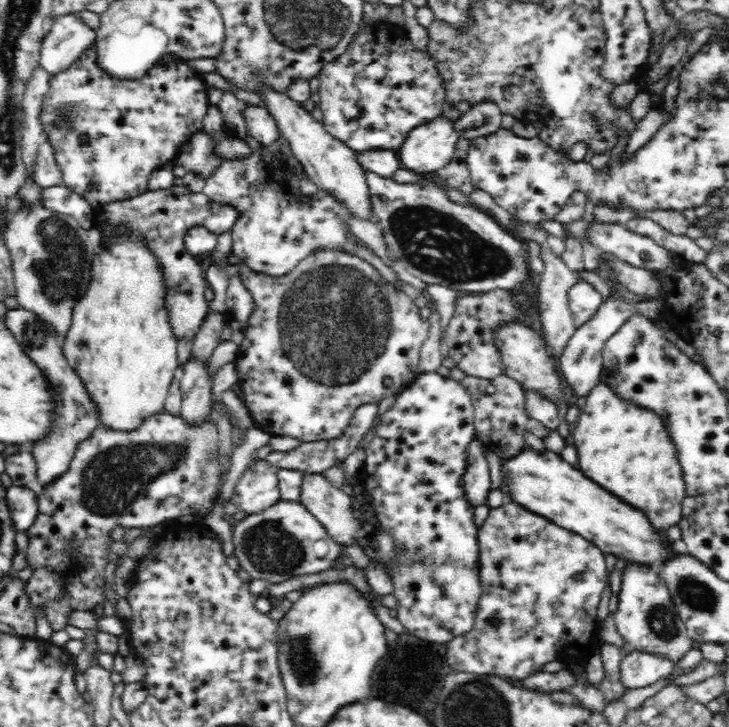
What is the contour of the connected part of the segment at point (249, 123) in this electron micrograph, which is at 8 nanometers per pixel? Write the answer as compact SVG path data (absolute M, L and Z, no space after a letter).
M246 102L246 108L242 108L242 116L249 134L259 142L271 144L280 135L276 121L264 105L258 106Z

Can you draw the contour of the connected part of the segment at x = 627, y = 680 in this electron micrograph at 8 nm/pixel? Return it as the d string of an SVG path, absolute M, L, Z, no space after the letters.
M634 650L625 655L621 667L625 686L636 688L654 684L662 676L675 673L677 661L661 652Z

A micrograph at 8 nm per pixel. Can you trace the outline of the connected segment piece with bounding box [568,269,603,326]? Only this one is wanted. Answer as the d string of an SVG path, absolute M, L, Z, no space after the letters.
M585 269L574 271L576 282L568 290L568 304L576 326L586 322L594 314L603 298L595 285L587 281L583 275L585 272Z

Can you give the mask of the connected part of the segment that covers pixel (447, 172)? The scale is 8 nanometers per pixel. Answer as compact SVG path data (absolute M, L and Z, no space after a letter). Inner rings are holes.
M461 138L458 142L457 150L454 157L452 157L452 160L442 168L439 168L436 174L448 185L451 185L452 187L455 187L469 195L470 192L472 192L472 188L475 186L472 182L467 162L465 161L468 146L469 141Z

